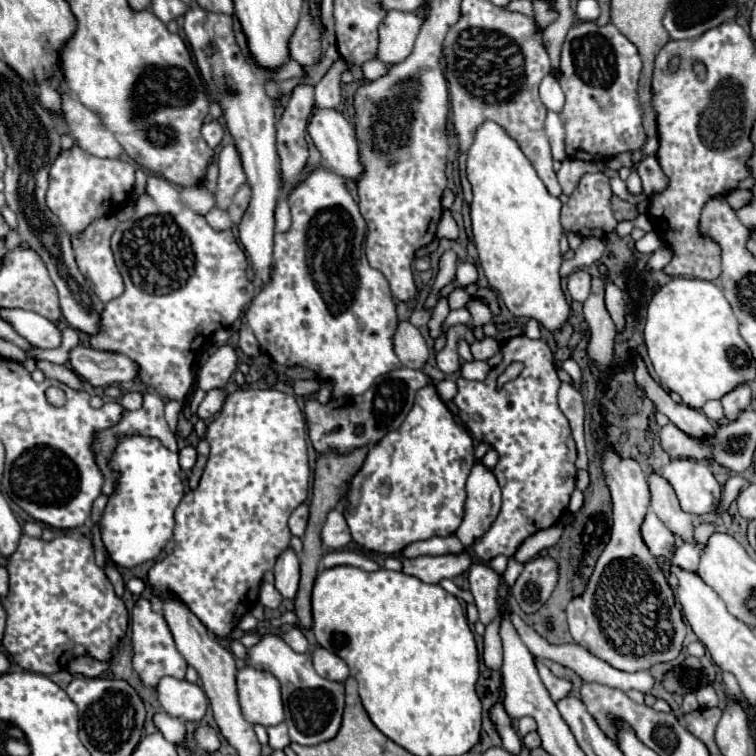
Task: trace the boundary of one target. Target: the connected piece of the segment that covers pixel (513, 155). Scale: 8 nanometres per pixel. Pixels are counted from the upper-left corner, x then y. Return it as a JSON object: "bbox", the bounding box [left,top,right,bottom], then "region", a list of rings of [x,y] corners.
{"bbox":[467,121,571,333],"region":[[[485,121],[475,133],[475,141],[467,157],[467,177],[473,187],[471,201],[473,241],[479,251],[479,265],[489,285],[497,289],[503,303],[515,317],[537,319],[551,333],[563,329],[571,317],[571,305],[561,289],[559,275],[559,267],[563,263],[563,255],[559,249],[559,239],[563,235],[563,227],[559,223],[561,201],[547,191],[539,175],[535,173],[533,165],[519,149],[517,141],[511,139],[505,133],[505,129],[493,121]]]}

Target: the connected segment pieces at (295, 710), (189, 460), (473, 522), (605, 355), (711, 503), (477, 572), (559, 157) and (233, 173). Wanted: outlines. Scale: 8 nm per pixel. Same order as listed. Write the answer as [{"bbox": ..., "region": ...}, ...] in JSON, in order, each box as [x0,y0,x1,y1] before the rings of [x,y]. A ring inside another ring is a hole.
[{"bbox":[247,633,345,747],"region":[[[267,633],[255,647],[249,649],[247,663],[255,669],[269,671],[279,679],[285,703],[285,723],[289,727],[291,741],[313,747],[337,735],[343,719],[345,687],[343,683],[335,683],[317,675],[311,663],[311,653],[295,653],[281,637]]]},{"bbox":[179,447,197,471],"region":[[[183,447],[179,451],[179,465],[181,465],[181,469],[189,471],[195,465],[195,457],[197,457],[197,453],[195,453],[193,447]]]},{"bbox":[457,461,501,547],"region":[[[481,461],[473,465],[467,479],[467,505],[461,527],[457,529],[457,539],[463,547],[471,547],[495,521],[501,509],[501,489],[491,469]]]},{"bbox":[583,277,617,369],"region":[[[595,277],[591,295],[583,303],[583,313],[591,331],[591,343],[587,347],[589,359],[597,363],[601,369],[609,369],[613,357],[613,339],[617,335],[617,329],[615,323],[611,321],[611,315],[605,309],[603,293],[605,293],[605,281]]]},{"bbox":[661,459,721,515],"region":[[[673,459],[671,463],[667,463],[661,469],[661,475],[663,475],[663,479],[667,479],[671,483],[671,487],[679,499],[679,505],[685,513],[705,515],[715,509],[715,505],[719,503],[719,495],[721,495],[721,487],[714,476],[716,468],[718,468],[716,463],[707,459]]]},{"bbox":[469,561,501,625],"region":[[[475,561],[469,569],[469,585],[479,609],[479,621],[489,625],[497,617],[497,593],[501,585],[501,575],[489,565]]]},{"bbox":[545,111,565,161],"region":[[[553,111],[547,113],[545,131],[547,131],[549,143],[551,143],[553,159],[555,159],[555,161],[565,161],[565,149],[563,149],[563,123],[561,123],[561,119],[559,119],[557,113],[553,113]]]},{"bbox":[215,145,245,209],"region":[[[227,145],[221,149],[221,153],[217,157],[217,165],[219,165],[219,181],[217,181],[215,201],[217,201],[219,209],[227,209],[231,205],[231,199],[237,193],[237,189],[245,183],[241,157],[239,157],[235,145]]]}]

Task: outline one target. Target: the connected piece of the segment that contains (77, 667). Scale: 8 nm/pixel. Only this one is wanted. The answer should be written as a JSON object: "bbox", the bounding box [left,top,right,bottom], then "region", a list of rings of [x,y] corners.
{"bbox":[67,657,109,677],"region":[[[77,657],[75,661],[69,663],[67,669],[71,675],[83,673],[85,677],[99,677],[107,667],[109,667],[109,661],[95,661],[93,657]]]}

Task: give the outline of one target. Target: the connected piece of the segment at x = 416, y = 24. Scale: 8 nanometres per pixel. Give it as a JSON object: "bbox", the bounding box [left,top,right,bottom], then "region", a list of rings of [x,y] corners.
{"bbox":[379,11,423,65],"region":[[[389,11],[379,27],[379,59],[387,65],[409,57],[423,25],[423,17],[403,11]]]}

